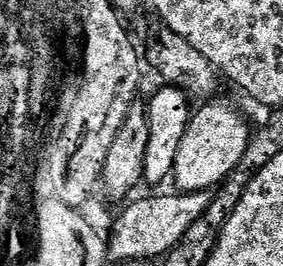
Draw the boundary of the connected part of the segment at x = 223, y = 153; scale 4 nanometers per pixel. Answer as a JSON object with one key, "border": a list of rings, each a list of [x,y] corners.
{"border":[[[212,101],[201,106],[201,111],[195,112],[191,123],[179,142],[179,150],[175,152],[174,182],[184,193],[207,191],[219,188],[228,178],[230,172],[242,161],[248,148],[250,130],[248,123],[228,103]]]}

